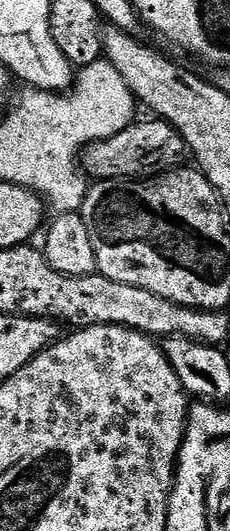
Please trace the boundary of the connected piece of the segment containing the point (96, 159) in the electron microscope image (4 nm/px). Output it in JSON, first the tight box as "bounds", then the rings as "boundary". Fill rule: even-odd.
{"bounds":[81,120,188,180],"boundary":[[[136,120],[117,136],[109,136],[88,146],[81,155],[81,166],[95,180],[147,180],[182,167],[183,154],[188,153],[186,142],[168,122]]]}

